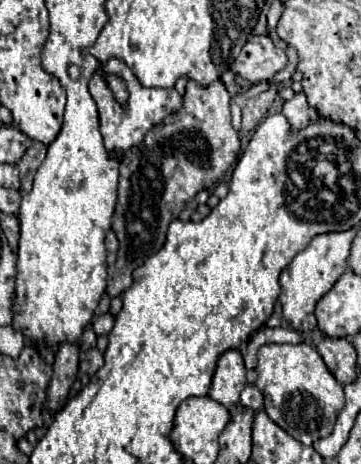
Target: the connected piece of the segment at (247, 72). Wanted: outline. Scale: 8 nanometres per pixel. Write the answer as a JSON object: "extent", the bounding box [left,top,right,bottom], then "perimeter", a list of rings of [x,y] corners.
{"extent":[230,34,288,84],"perimeter":[[[262,34],[262,36],[252,36],[244,44],[240,56],[230,64],[230,70],[254,84],[270,80],[286,64],[288,64],[286,52],[276,48],[268,34]]]}

